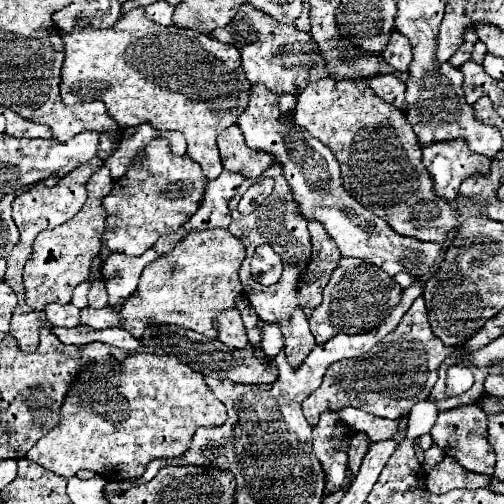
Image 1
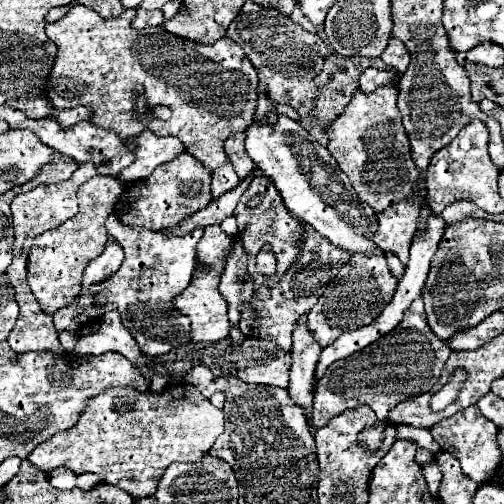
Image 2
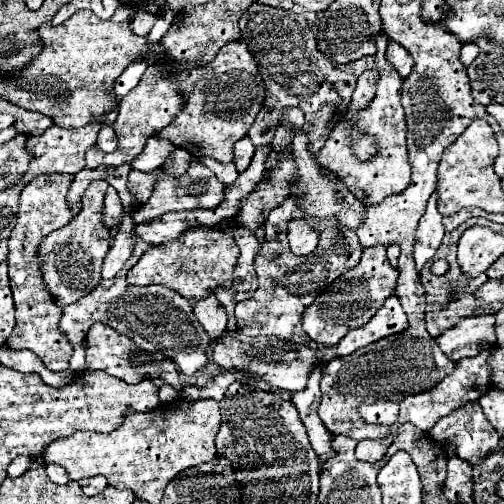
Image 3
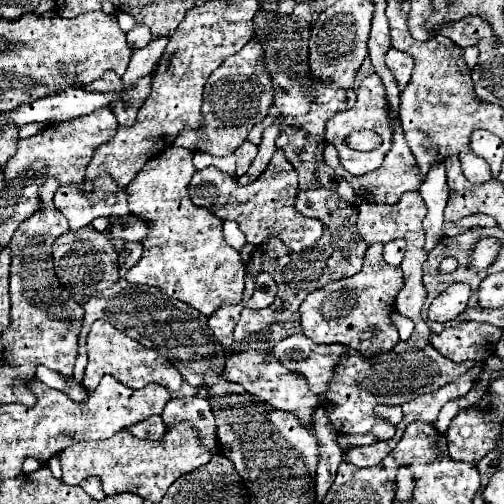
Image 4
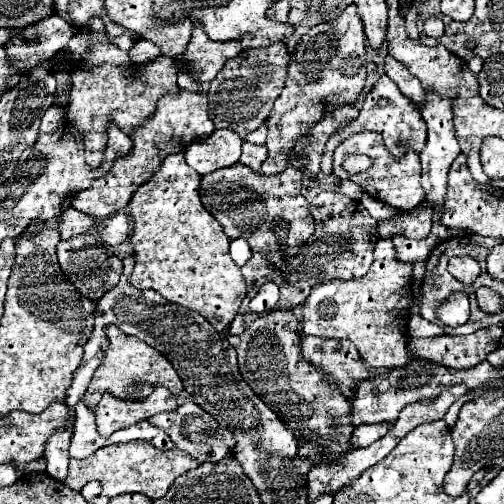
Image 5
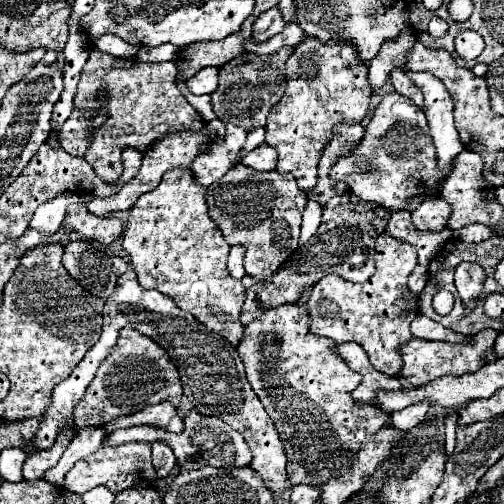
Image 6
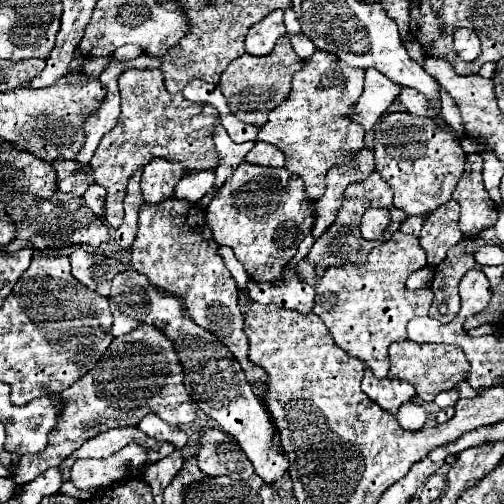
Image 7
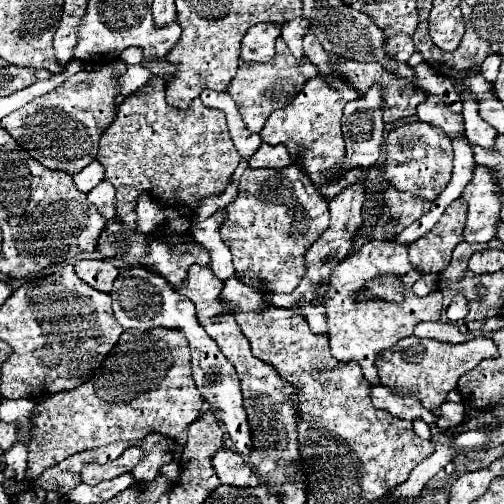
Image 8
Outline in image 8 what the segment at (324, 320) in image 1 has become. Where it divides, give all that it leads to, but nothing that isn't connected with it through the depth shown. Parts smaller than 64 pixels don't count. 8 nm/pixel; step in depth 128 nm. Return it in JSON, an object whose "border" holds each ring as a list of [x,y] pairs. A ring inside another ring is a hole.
{"border":[[[392,240],[366,242],[352,256],[342,260],[332,272],[332,278],[330,278],[332,284],[330,284],[328,296],[324,300],[324,308],[326,308],[326,316],[328,316],[328,328],[330,328],[330,334],[328,334],[330,352],[340,362],[350,362],[350,360],[358,362],[362,366],[364,378],[374,386],[378,384],[378,374],[376,374],[376,366],[374,366],[378,352],[390,348],[400,338],[412,336],[412,330],[418,322],[440,320],[442,294],[432,292],[426,298],[416,296],[412,292],[412,284],[418,278],[420,278],[420,272],[416,272],[412,268],[412,264],[408,262],[408,246],[396,244]],[[388,272],[402,278],[404,288],[406,288],[406,300],[404,302],[392,304],[392,302],[382,302],[382,300],[372,300],[372,298],[368,298],[364,302],[356,302],[356,294],[358,294],[358,290],[364,288],[366,282],[370,282],[378,274],[388,274]]]}

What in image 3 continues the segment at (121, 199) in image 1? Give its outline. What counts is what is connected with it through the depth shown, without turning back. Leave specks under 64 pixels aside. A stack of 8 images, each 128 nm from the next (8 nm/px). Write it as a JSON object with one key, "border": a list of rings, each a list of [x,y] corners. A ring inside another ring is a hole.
{"border":[[[194,160],[188,168],[188,172],[182,178],[172,178],[166,174],[158,174],[156,188],[146,204],[140,204],[134,212],[134,222],[148,222],[168,210],[198,210],[198,208],[216,208],[224,200],[224,184],[214,176],[214,172],[206,166],[202,166],[198,160]]]}

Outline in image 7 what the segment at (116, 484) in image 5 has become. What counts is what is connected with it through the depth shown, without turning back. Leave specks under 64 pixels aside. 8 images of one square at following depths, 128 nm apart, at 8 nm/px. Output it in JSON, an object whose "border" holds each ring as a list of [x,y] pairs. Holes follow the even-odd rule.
{"border":[[[128,444],[120,452],[102,460],[76,460],[72,466],[72,482],[80,490],[106,486],[126,478],[138,478],[146,466],[146,450],[140,444]]]}

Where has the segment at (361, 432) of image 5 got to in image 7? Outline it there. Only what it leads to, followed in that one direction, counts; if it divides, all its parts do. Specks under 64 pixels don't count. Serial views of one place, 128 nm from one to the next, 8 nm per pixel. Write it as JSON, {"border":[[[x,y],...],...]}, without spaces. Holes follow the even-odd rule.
{"border":[[[451,389],[438,394],[435,398],[435,402],[441,409],[444,409],[446,407],[454,407],[459,399],[460,397],[457,391]],[[406,402],[398,410],[396,418],[406,430],[420,430],[424,426],[424,406],[418,402]]]}

